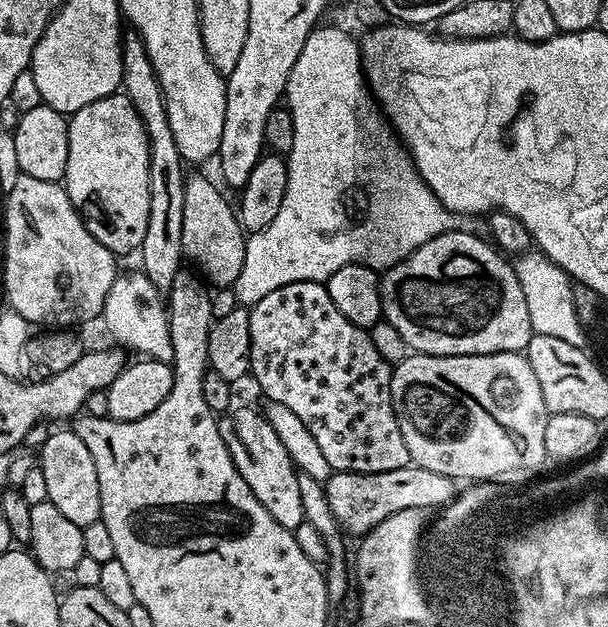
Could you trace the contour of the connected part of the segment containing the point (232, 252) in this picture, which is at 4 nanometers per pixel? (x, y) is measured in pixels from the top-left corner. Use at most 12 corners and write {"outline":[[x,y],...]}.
{"outline":[[202,174],[185,182],[181,246],[215,287],[244,266],[235,207]]}

